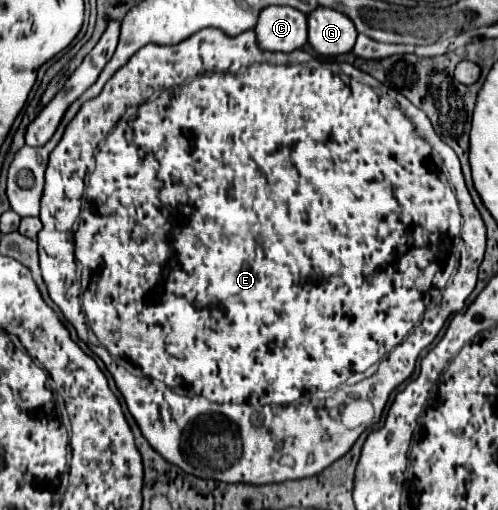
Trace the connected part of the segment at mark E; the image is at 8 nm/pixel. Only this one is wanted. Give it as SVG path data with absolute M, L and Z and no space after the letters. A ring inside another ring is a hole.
M204 28L204 30L198 30L196 34L192 34L190 38L182 40L176 46L156 46L156 44L142 46L128 60L128 64L122 66L108 80L108 84L104 86L104 90L100 92L100 96L94 98L94 100L90 100L90 102L84 102L82 108L80 108L80 112L76 114L76 118L68 124L62 140L58 142L58 148L54 148L54 152L50 154L50 164L46 168L46 192L42 196L42 210L40 210L40 220L42 220L44 228L38 232L38 252L40 252L42 278L46 282L46 288L48 288L48 294L52 298L52 302L62 310L62 314L66 316L66 320L76 328L78 338L82 338L84 342L88 342L88 334L92 330L96 334L98 342L110 352L112 360L116 362L116 368L114 370L110 368L108 372L112 374L118 390L122 392L122 396L124 396L124 400L128 404L128 410L134 416L134 420L138 422L142 434L146 436L146 440L150 442L150 446L158 454L164 456L164 460L170 460L172 464L176 464L184 472L196 474L198 478L212 478L212 480L222 480L222 482L228 482L228 484L234 484L234 482L244 482L244 484L274 484L274 482L300 480L300 478L308 478L308 476L320 474L326 466L330 466L340 456L344 456L352 448L352 444L358 440L358 436L362 434L362 428L346 428L342 424L342 420L353 420L353 417L357 414L357 409L365 410L365 403L368 403L368 394L370 392L372 394L372 406L374 406L374 410L376 410L376 414L380 418L390 392L396 386L400 386L404 380L408 380L410 374L414 372L414 366L416 366L416 360L418 360L420 352L426 346L432 344L432 340L438 336L438 332L444 326L444 322L448 320L448 316L454 314L454 312L460 312L464 308L466 298L470 296L470 292L476 286L476 276L478 276L478 266L476 264L482 262L482 260L458 260L458 256L456 256L456 244L462 238L462 242L464 242L464 256L470 256L470 252L466 252L466 240L470 240L470 236L474 236L474 228L478 228L478 256L482 256L482 218L480 218L478 208L472 202L472 196L470 196L466 184L464 184L464 175L462 170L460 170L458 156L454 154L454 150L443 140L428 140L428 144L432 146L430 148L426 144L426 140L422 140L422 136L418 136L418 130L414 126L414 116L418 116L414 112L414 108L418 107L410 102L410 112L404 114L404 110L402 110L402 100L404 98L406 97L400 94L398 90L386 88L384 84L380 84L372 76L356 70L350 64L320 62L320 60L308 56L304 50L296 50L292 54L264 52L264 50L258 48L254 30L244 32L244 34L236 36L236 38L230 38L230 36L226 36L224 32L220 32L216 28ZM76 260L82 264L80 278L76 278ZM454 268L456 268L456 284L448 284L450 276L454 274ZM318 390L322 390L322 392L334 390L329 396L329 406L344 405L341 409L342 420L340 420L340 416L330 416L326 400L312 400L310 398Z

